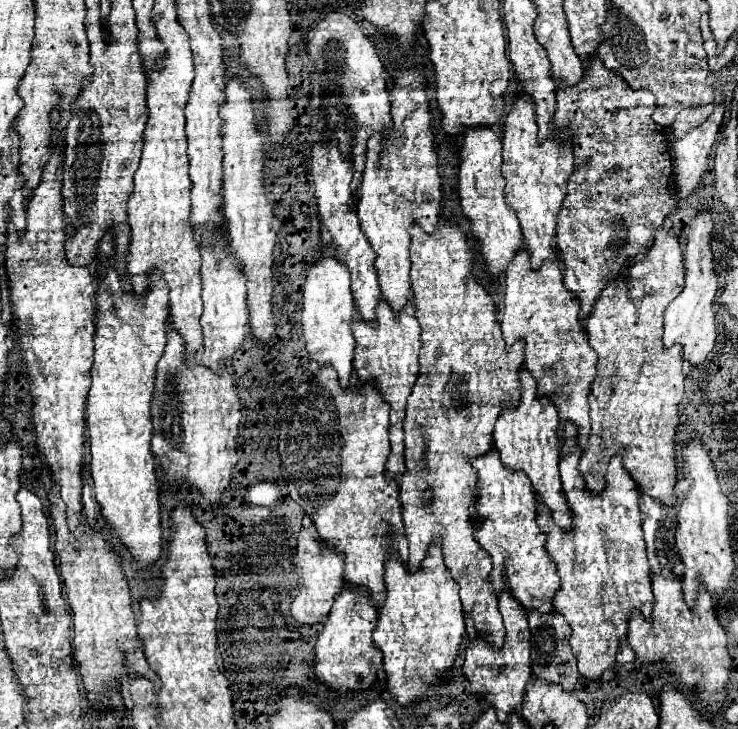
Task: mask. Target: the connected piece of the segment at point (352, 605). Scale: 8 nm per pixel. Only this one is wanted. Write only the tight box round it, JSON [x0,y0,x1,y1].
[314,584,382,692]

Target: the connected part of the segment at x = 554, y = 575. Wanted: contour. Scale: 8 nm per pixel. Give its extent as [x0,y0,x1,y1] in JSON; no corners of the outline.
[470,446,560,612]

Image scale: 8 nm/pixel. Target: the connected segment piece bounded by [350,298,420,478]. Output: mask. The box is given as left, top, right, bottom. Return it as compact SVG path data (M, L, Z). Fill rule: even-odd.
M380 298L376 306L376 320L368 322L364 318L352 318L352 334L356 338L354 350L354 370L360 382L376 382L384 400L390 404L390 446L392 452L388 456L388 478L404 472L404 410L406 398L412 392L412 384L418 376L418 350L420 350L420 324L416 320L414 298L410 298L400 312L394 312L390 302Z

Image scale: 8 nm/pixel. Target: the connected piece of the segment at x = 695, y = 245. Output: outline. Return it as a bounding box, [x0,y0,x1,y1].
[664,206,720,366]

